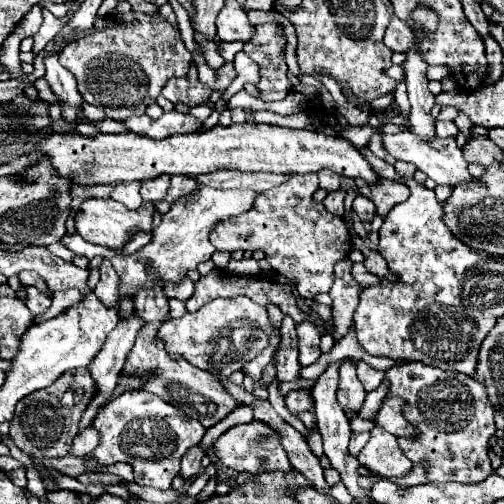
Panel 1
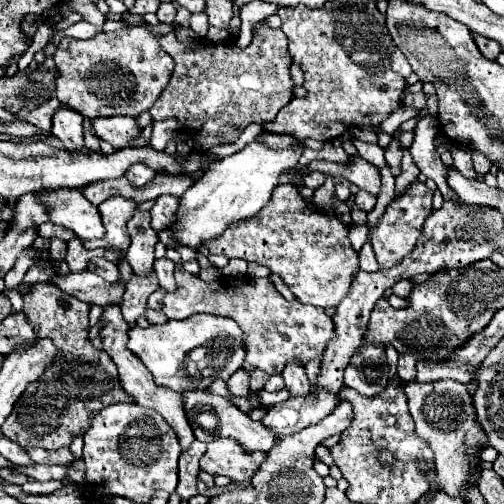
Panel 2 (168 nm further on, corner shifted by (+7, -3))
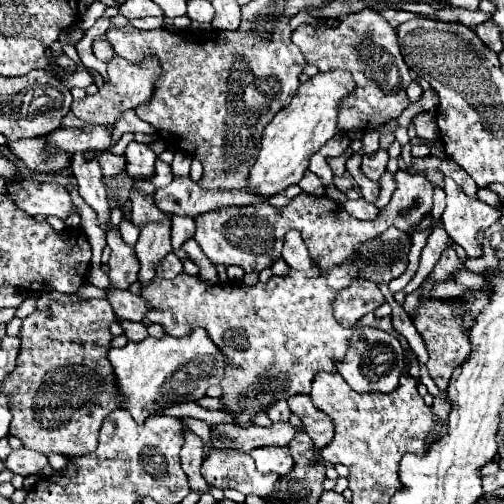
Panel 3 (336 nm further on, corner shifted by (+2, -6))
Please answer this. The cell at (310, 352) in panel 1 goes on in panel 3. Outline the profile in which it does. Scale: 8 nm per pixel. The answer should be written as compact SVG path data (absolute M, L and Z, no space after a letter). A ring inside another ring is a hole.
M297 394L297 396L289 398L287 404L289 404L291 412L303 422L303 430L313 440L313 446L317 452L333 440L333 434L335 434L333 420L329 420L327 414L321 414L321 410L317 410L313 406L313 402L309 402L309 396Z

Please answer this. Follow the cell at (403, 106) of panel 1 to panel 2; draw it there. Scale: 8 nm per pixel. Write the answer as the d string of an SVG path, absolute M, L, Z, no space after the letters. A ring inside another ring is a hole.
M392 137L390 145L386 147L386 161L388 161L388 165L390 165L390 169L392 169L394 175L400 173L400 159L402 159L402 153L404 153L404 147L402 147L400 139L398 139L398 137Z

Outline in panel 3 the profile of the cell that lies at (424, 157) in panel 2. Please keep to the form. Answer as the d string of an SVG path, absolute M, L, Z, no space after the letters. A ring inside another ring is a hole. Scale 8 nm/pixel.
M445 178L445 194L447 194L447 208L441 220L447 234L467 252L467 256L479 258L483 250L477 242L477 232L487 230L501 218L501 214L481 200L471 200L449 178Z

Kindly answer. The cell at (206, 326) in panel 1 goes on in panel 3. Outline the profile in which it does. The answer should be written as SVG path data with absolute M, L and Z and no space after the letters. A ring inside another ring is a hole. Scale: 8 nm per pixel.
M193 330L193 334L185 338L163 336L157 340L149 336L139 344L129 342L125 348L111 348L107 358L113 366L121 408L127 410L137 424L145 424L151 412L199 400L209 386L221 382L225 370L225 360L217 354L217 346L209 342L205 330Z

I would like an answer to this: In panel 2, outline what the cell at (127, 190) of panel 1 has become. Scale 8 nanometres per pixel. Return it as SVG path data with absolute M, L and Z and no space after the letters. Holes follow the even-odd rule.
M114 195L108 197L106 201L102 201L98 205L100 215L102 215L102 223L106 227L106 237L100 243L92 243L92 241L84 241L84 245L88 249L94 247L120 247L120 249L128 249L128 229L126 223L132 219L134 211L136 211L136 201L122 197L122 195Z

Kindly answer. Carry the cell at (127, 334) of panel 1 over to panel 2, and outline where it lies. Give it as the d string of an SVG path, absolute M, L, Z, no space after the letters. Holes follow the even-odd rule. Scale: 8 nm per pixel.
M152 273L152 279L130 279L126 283L126 291L120 301L120 309L122 309L122 315L130 327L136 327L136 319L146 315L148 295L156 289L158 287L156 287L154 273Z

